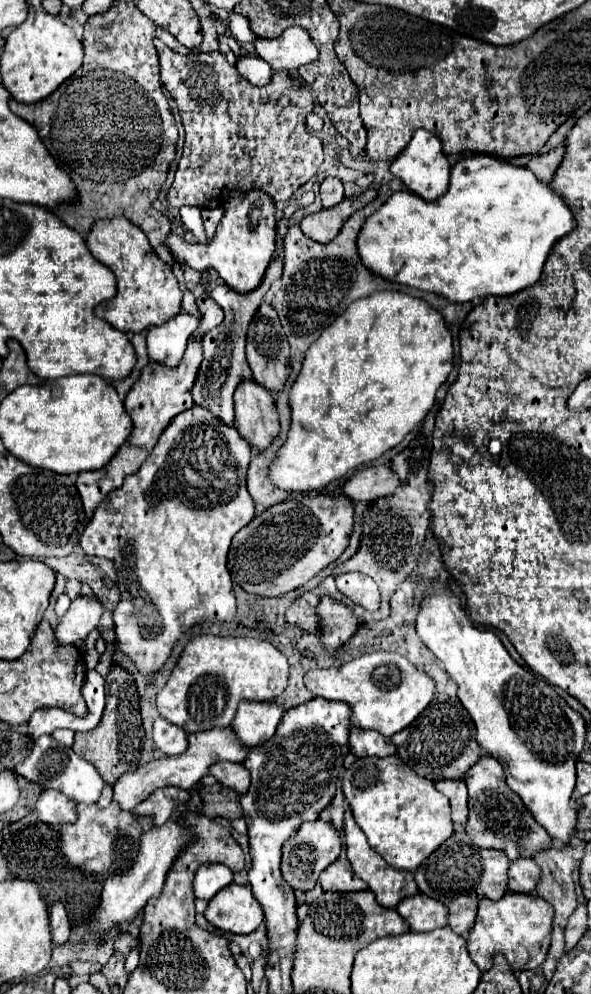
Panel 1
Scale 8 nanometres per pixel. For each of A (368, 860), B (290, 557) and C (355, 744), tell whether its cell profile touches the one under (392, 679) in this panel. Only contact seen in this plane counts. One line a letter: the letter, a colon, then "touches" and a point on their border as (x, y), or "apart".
A: apart
B: apart
C: touches (371, 730)

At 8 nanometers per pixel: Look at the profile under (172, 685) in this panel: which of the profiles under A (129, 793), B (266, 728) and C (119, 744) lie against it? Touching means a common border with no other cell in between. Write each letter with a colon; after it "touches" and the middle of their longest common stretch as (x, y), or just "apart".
A: touches (208, 730)
B: touches (250, 702)
C: touches (155, 703)

